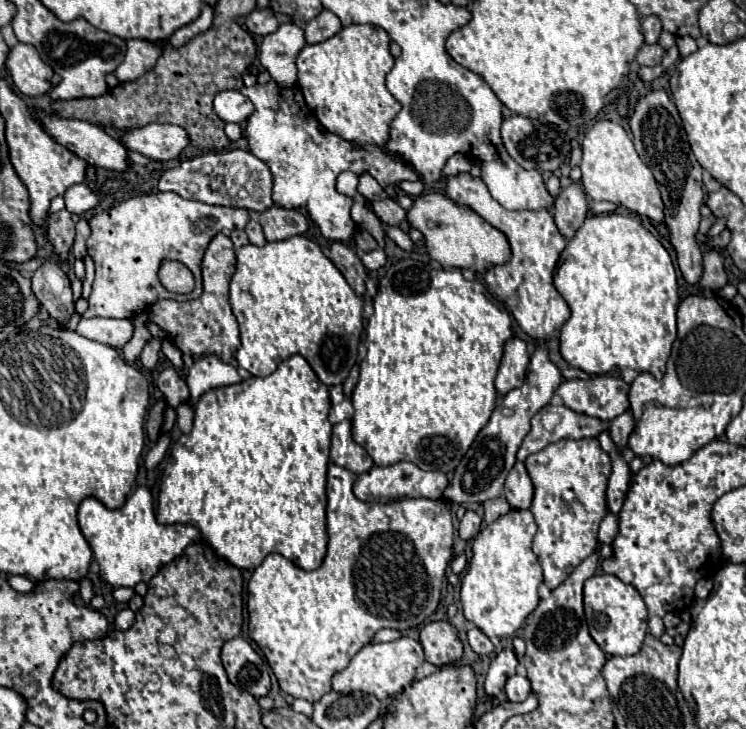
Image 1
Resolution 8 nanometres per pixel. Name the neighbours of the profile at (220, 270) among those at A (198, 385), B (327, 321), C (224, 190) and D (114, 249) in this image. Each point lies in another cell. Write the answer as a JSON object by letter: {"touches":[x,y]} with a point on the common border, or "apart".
{"A":{"touches":[214,355]},"B":{"touches":[232,310]},"C":"apart","D":{"touches":[201,278]}}

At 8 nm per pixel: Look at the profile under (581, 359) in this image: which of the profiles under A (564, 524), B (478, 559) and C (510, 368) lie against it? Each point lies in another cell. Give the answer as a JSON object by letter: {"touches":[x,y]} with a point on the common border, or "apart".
{"A":"apart","B":"apart","C":"apart"}

